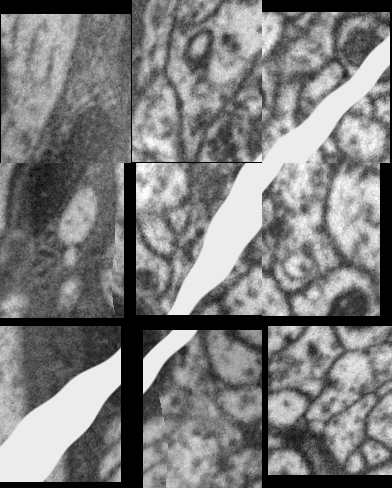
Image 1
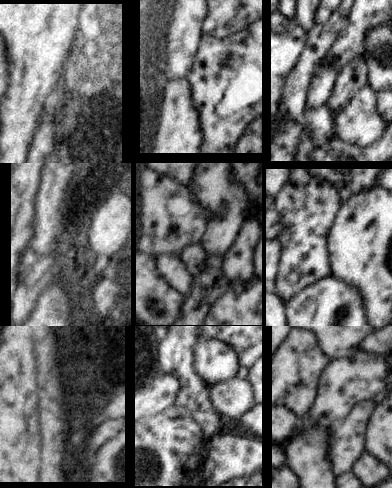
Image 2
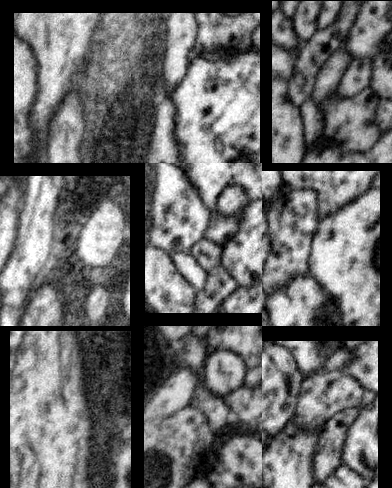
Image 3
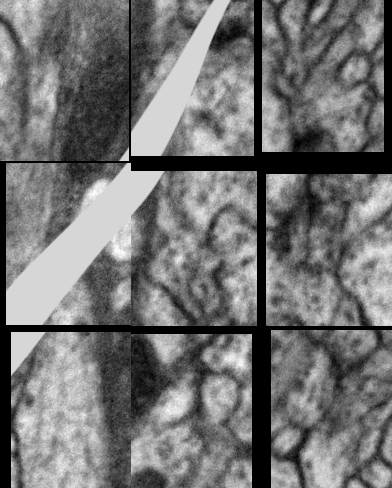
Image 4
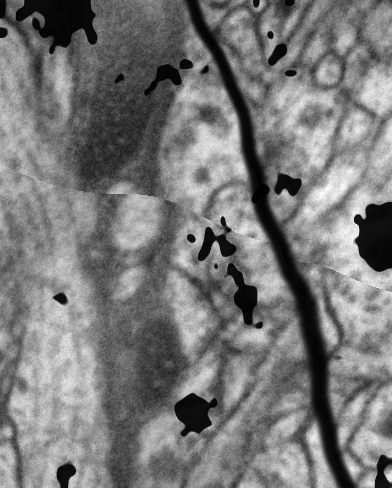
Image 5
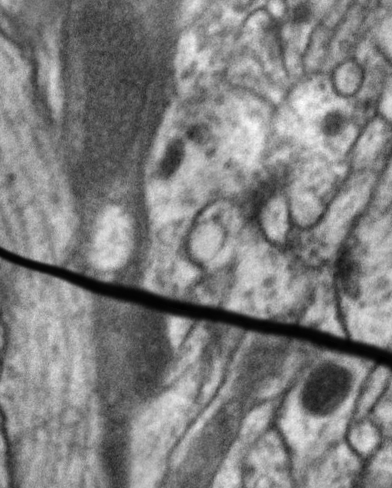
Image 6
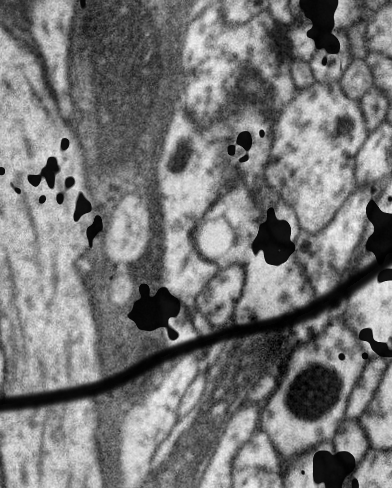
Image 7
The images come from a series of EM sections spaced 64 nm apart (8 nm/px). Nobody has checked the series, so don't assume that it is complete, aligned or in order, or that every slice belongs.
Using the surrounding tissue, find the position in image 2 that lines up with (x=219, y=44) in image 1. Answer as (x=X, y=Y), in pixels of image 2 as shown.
(x=246, y=60)

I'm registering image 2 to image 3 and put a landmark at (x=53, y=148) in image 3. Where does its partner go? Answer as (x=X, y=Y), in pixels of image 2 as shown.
(x=30, y=138)

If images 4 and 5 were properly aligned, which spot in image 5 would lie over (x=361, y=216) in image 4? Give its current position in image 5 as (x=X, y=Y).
(x=316, y=200)

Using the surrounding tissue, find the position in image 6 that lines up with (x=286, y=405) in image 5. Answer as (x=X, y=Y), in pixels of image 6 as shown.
(x=261, y=392)

